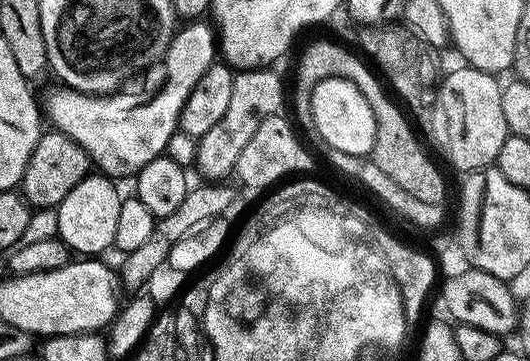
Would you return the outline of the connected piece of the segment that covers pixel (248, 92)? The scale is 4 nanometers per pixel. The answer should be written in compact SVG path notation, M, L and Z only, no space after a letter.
M256 67L239 70L232 81L232 101L228 105L228 110L224 112L224 117L220 117L220 121L216 121L216 125L212 125L212 129L208 129L208 133L204 133L197 139L196 170L198 169L202 175L207 175L205 178L210 181L222 181L233 176L234 166L240 157L240 152L244 150L244 145L248 145L252 133L256 133L256 129L260 129L260 121L277 115L282 110L282 79L274 72L274 69Z

